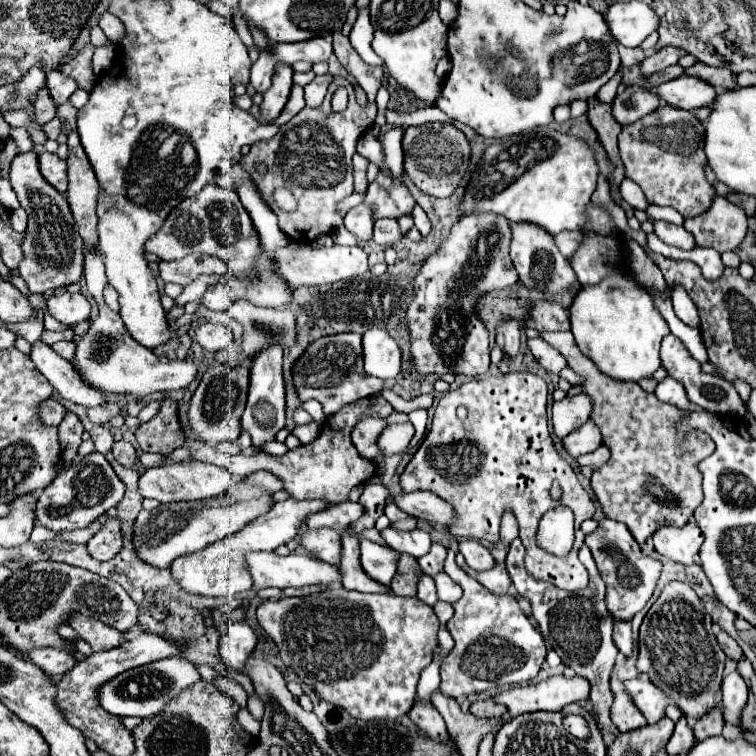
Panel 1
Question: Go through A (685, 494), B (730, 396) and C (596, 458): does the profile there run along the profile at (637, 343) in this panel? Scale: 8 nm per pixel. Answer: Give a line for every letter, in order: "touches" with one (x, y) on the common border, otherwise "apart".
A: touches (596, 364)
B: touches (660, 347)
C: apart

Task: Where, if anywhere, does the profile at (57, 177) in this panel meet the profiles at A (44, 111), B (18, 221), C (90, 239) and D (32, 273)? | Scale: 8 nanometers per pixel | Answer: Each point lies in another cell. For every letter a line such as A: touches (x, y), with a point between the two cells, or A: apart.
A: apart
B: apart
C: touches (67, 177)
D: touches (45, 178)

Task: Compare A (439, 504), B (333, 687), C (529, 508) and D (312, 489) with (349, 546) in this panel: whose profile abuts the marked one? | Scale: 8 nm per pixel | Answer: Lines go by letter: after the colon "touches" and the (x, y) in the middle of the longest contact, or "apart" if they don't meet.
A: apart
B: touches (365, 592)
C: apart
D: apart

